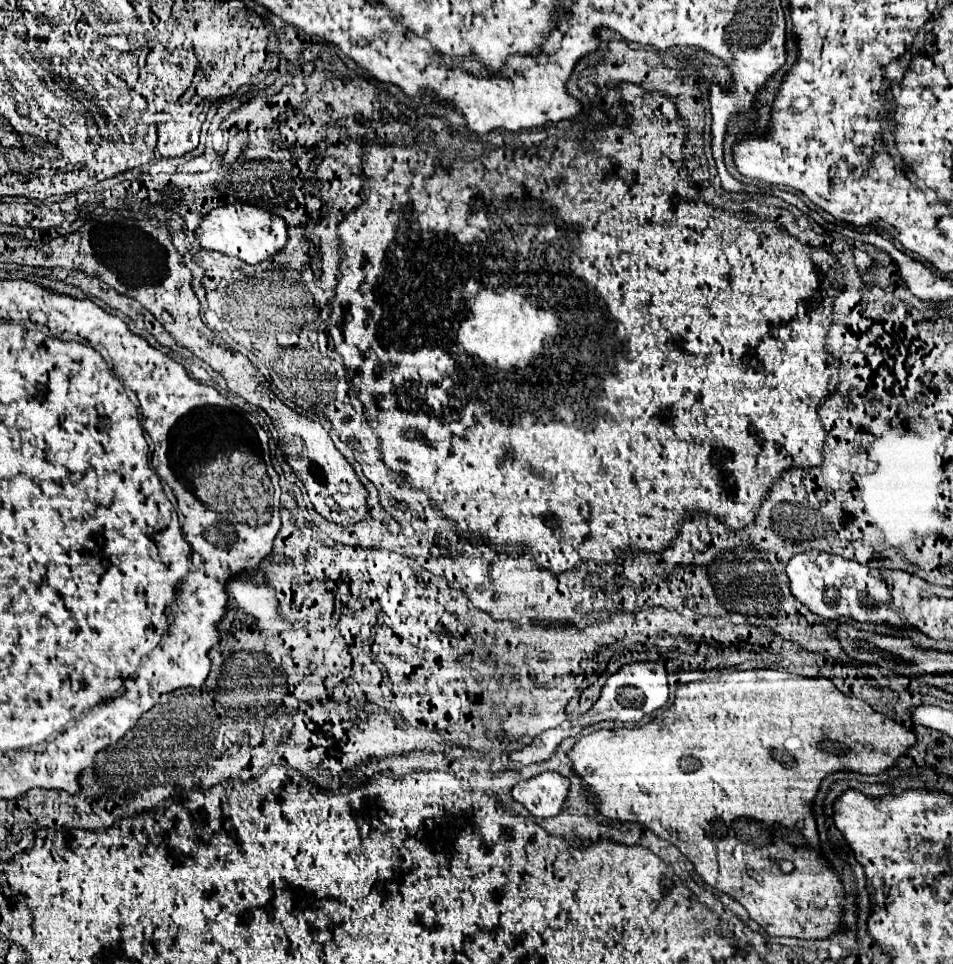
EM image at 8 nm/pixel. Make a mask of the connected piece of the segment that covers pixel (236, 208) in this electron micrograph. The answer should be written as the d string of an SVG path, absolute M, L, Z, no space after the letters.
M227 204L211 210L203 216L201 224L195 228L195 240L205 252L219 252L223 256L241 258L247 264L259 264L267 256L277 254L287 242L287 224L277 214L271 214L259 206L251 204Z

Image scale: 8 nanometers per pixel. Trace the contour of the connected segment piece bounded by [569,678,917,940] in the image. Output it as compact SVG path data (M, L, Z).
M789 680L789 682L755 682L755 694L725 694L723 684L707 684L707 682L691 682L681 684L677 688L677 696L671 708L667 708L659 718L648 722L641 728L617 728L617 730L597 730L589 736L583 736L569 758L573 762L575 772L583 778L589 790L595 794L597 806L603 816L617 818L623 822L639 822L651 828L659 838L667 840L669 844L677 846L693 864L695 870L701 874L705 884L715 890L725 892L727 896L739 900L751 920L755 920L769 936L789 936L789 938L813 938L825 940L827 936L841 930L841 914L843 914L843 900L845 888L839 874L831 870L831 864L823 856L821 840L813 816L813 800L821 786L821 780L833 772L859 772L859 774L881 774L887 772L897 764L897 758L903 756L913 744L917 736L913 730L903 728L895 720L885 714L875 712L867 702L845 696L835 688L831 680Z

